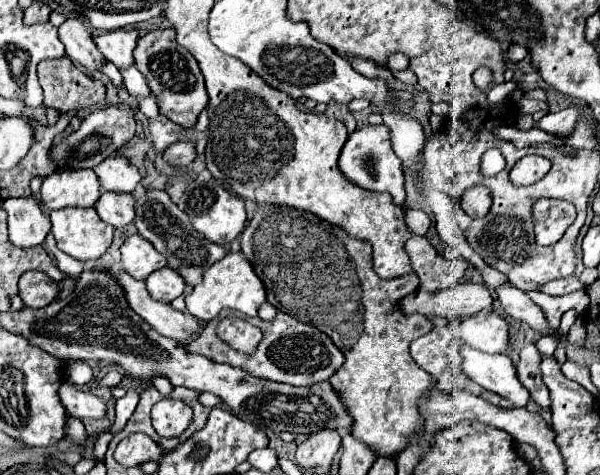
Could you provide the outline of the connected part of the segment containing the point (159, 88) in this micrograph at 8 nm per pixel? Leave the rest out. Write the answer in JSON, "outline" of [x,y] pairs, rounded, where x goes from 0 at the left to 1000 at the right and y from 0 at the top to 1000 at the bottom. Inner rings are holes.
{"outline":[[[265,59],[235,76],[225,101],[225,139],[242,160],[245,181],[252,185],[262,211],[262,227],[272,244],[298,265],[322,265],[328,257],[328,244],[348,215],[342,168],[328,126],[305,97],[295,93],[288,59]]]}

